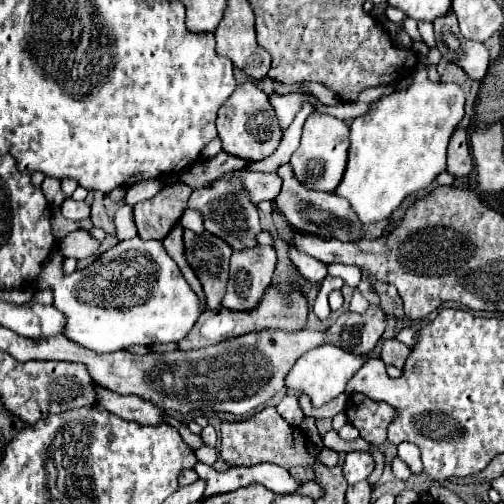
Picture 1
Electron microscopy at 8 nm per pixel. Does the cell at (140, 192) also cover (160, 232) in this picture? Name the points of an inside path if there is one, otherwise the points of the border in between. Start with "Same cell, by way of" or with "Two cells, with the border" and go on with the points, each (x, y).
Two cells, with the border (133, 207), (137, 203), (152, 199), (166, 186)

